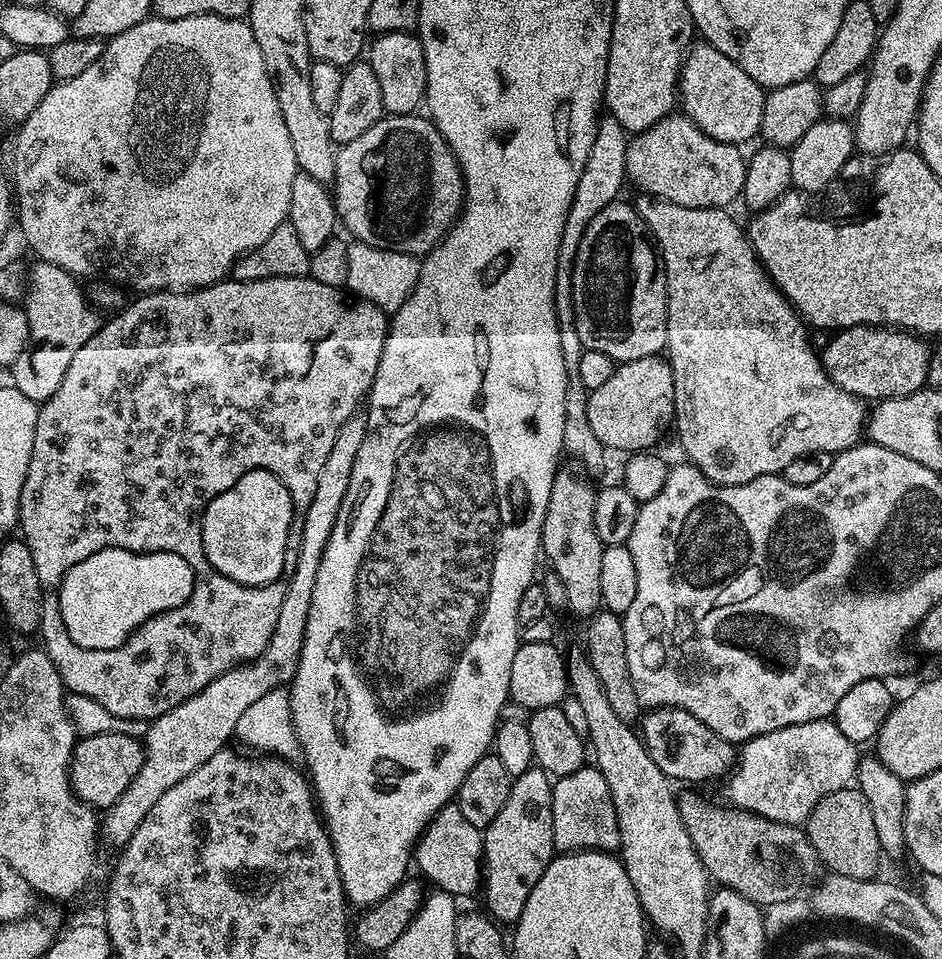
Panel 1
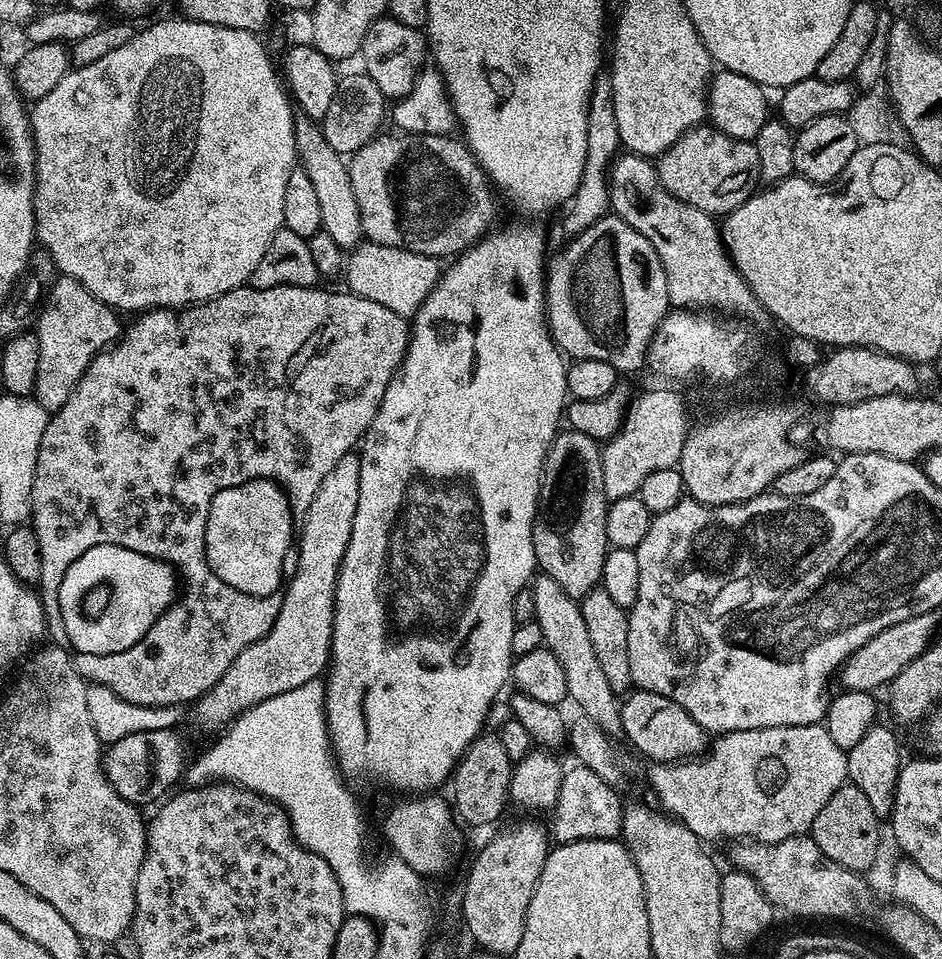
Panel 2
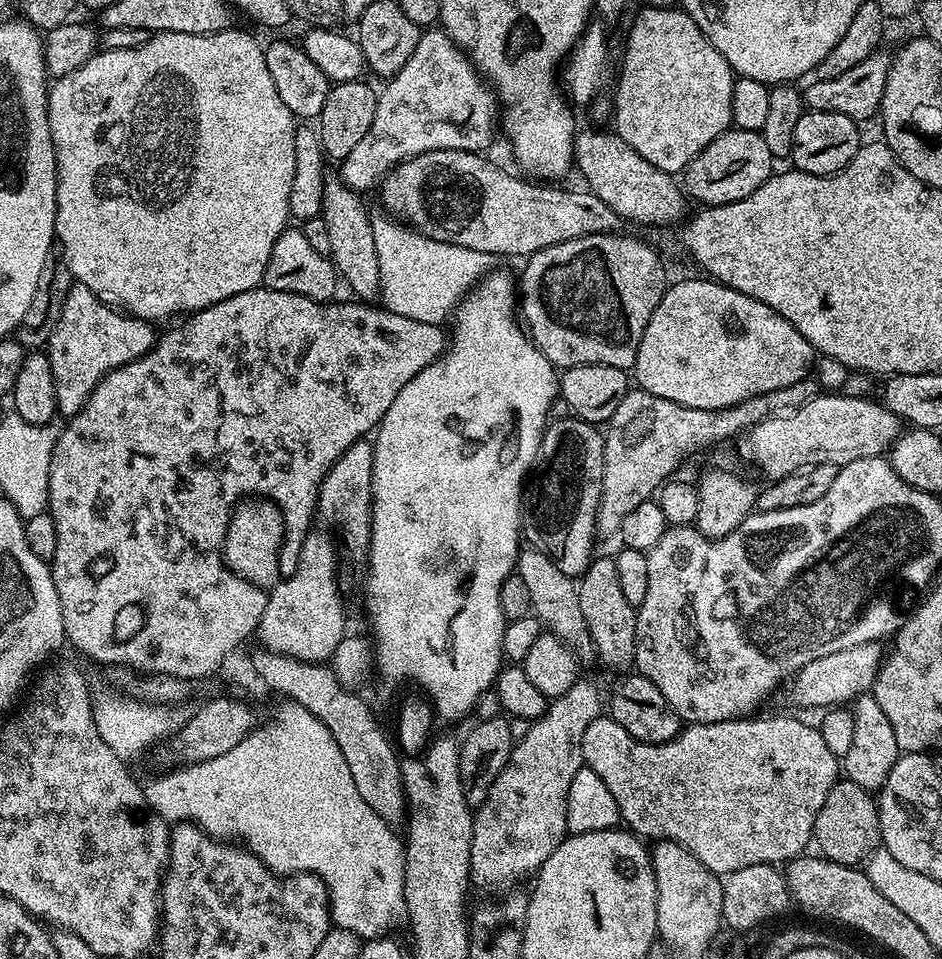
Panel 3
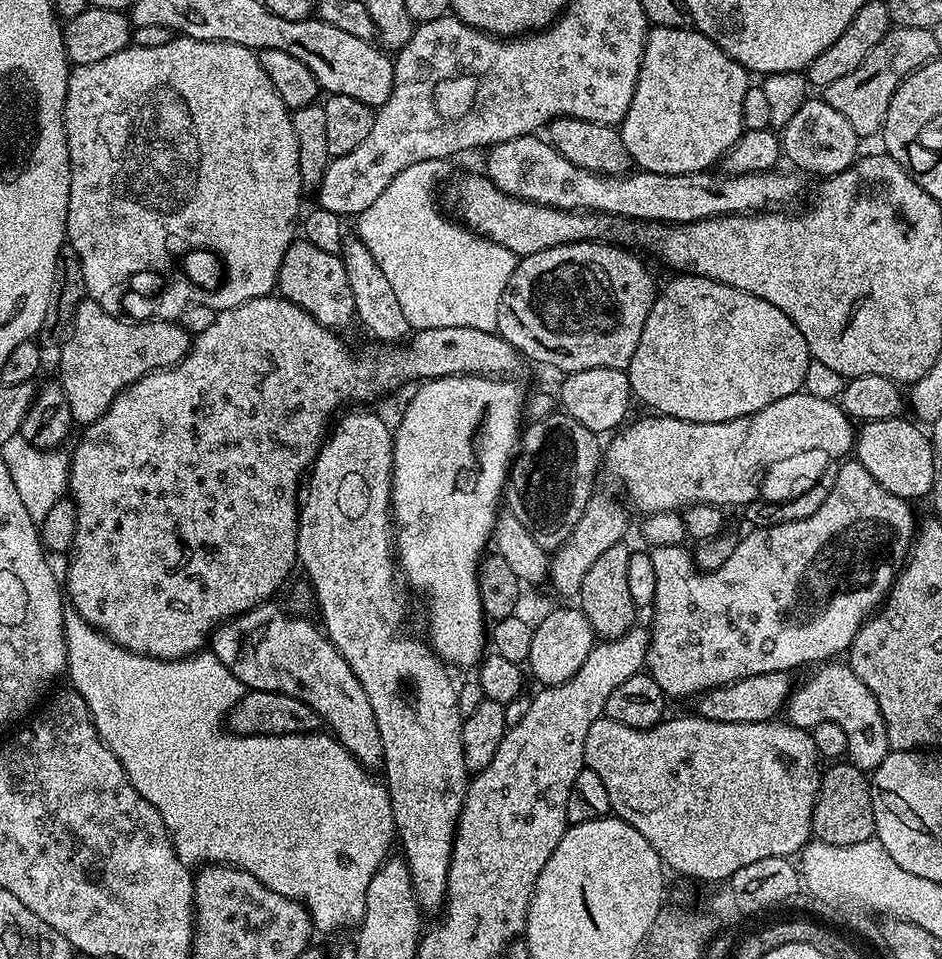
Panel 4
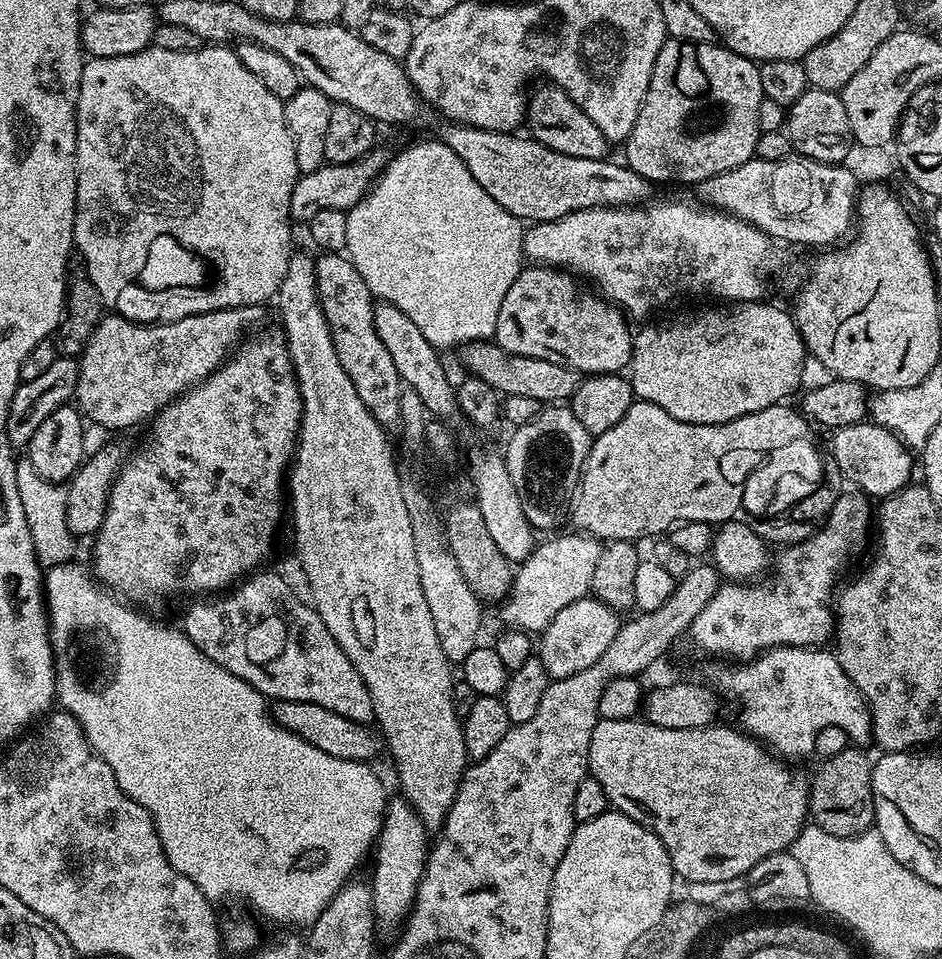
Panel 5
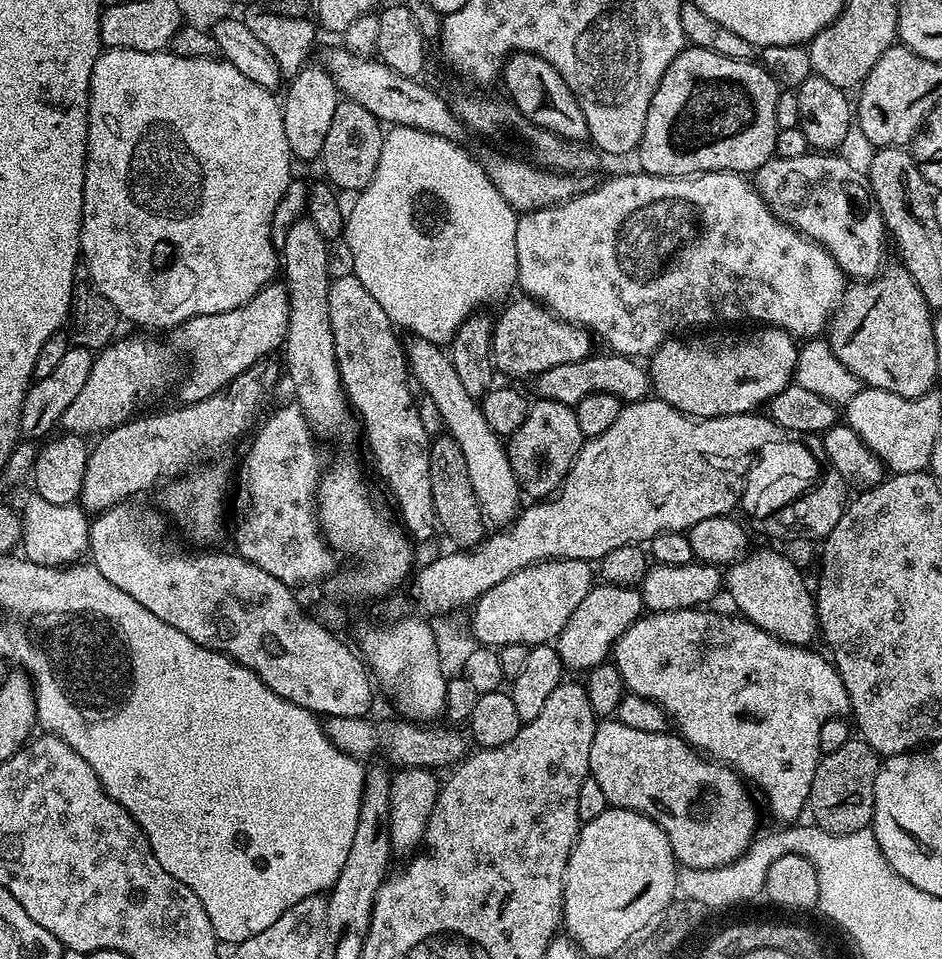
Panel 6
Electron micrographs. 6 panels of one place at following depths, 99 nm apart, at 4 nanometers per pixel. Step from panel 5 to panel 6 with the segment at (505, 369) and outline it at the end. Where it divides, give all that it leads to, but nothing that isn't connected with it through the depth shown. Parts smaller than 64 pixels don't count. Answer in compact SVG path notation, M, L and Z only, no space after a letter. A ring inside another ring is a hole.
M593 354L578 362L566 362L566 366L554 366L551 370L542 370L542 374L538 374L534 378L537 392L535 395L541 400L553 400L569 406L582 402L582 398L586 398L586 394L614 394L614 398L618 398L622 402L645 399L650 392L649 369L639 359L615 354L607 355Z

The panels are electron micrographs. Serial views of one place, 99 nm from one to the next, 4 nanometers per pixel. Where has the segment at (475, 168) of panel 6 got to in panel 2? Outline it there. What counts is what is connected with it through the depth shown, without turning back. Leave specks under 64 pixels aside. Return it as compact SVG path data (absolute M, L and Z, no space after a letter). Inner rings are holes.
M361 242L346 260L346 288L355 296L370 298L370 302L378 302L378 306L394 310L394 314L411 318L416 315L422 302L426 302L430 290L434 290L434 286L440 280L441 271L442 264L437 257L394 246Z

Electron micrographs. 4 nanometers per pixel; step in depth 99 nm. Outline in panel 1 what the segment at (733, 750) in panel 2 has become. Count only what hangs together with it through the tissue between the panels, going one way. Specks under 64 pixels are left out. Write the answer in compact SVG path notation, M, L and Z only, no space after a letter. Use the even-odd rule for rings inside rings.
M835 719L802 722L739 745L724 792L733 808L800 826L826 794L834 794L834 790L847 788L855 781L857 763L858 745L838 730Z

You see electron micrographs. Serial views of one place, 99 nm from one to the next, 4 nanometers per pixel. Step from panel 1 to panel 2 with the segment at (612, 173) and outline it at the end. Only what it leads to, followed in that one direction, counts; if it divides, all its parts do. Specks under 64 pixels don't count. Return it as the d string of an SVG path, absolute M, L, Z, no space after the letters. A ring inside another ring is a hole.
M602 70L596 76L595 86L592 87L591 102L587 112L586 166L583 167L578 190L567 205L568 214L562 220L562 228L567 233L567 237L577 236L607 215L611 207L608 173L621 146L618 122L615 121L614 115L612 76L609 71Z

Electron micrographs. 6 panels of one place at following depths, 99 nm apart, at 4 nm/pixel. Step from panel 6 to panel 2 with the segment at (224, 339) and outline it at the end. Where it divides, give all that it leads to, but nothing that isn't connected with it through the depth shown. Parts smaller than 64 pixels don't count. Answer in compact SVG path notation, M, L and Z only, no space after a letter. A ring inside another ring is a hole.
M57 275L47 292L44 309L34 320L38 338L38 378L34 398L51 414L66 406L92 359L120 339L122 323L119 320L121 317L110 305L94 298L94 294L90 294L90 290L74 278Z

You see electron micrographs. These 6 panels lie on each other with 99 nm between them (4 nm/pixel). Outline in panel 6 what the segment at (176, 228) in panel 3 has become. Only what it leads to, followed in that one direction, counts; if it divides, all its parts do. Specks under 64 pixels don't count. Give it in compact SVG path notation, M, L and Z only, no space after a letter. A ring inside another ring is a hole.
M104 48L94 62L88 91L88 153L84 167L84 217L80 231L83 263L88 263L91 283L114 306L123 310L136 324L152 324L169 316L173 325L191 316L209 316L234 310L254 298L278 276L278 249L272 241L272 219L286 186L294 178L294 157L286 142L284 109L270 90L262 90L230 62L219 58L182 58L170 50L143 52L125 48Z

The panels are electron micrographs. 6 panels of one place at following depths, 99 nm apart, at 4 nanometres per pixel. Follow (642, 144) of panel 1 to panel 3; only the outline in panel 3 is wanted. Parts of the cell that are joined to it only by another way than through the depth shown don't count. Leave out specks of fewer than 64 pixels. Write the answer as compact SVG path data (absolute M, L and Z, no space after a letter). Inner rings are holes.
M733 126L718 134L718 138L714 138L714 142L706 146L706 150L702 150L688 163L682 176L682 184L687 195L691 199L693 196L694 199L701 200L701 205L729 204L754 194L754 190L758 190L758 186L762 186L762 182L766 182L773 175L772 164L774 157L770 154L770 146L766 146L760 132Z

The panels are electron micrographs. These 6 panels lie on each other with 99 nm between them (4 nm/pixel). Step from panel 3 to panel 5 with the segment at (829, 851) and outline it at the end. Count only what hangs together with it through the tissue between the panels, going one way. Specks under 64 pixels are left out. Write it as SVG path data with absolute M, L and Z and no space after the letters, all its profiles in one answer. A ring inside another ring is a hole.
M849 746L842 754L834 754L834 758L820 760L817 770L810 776L808 789L808 806L811 823L817 824L826 834L834 834L838 838L857 836L873 827L874 798L872 797L872 765L873 761L863 747Z

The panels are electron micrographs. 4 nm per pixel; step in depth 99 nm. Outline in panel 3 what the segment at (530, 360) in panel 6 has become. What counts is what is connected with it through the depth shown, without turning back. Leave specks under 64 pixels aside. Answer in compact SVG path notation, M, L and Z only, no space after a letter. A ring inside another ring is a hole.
M619 231L603 232L602 234L590 234L582 238L574 238L570 242L562 242L550 246L546 250L538 250L534 255L523 261L524 269L518 272L518 316L526 329L528 336L536 343L536 348L546 354L546 358L557 369L563 370L582 366L583 364L601 364L602 366L614 366L615 368L631 369L638 354L639 343L642 342L643 331L646 330L650 316L662 301L665 289L670 284L670 278L664 273L664 264L660 256L648 244L635 240L632 236L620 236Z

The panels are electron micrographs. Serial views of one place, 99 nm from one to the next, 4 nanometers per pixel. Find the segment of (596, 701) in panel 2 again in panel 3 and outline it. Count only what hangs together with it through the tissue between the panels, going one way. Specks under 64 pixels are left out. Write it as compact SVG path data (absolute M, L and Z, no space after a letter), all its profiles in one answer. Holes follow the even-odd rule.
M531 546L525 547L516 560L515 575L522 578L526 591L530 594L532 612L539 618L541 625L551 635L558 637L570 651L576 655L581 665L596 660L594 642L590 638L590 630L582 618L582 606L578 603L580 589L573 577L562 574L558 566L546 554Z

